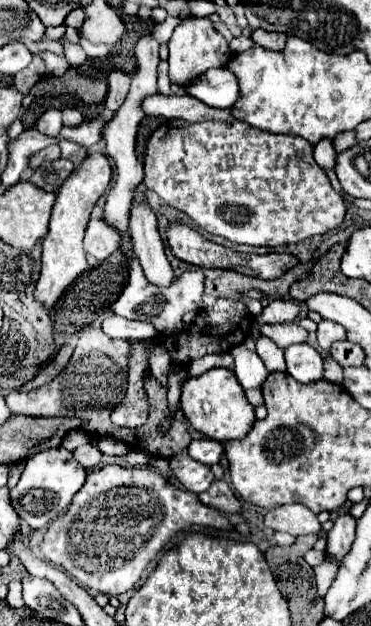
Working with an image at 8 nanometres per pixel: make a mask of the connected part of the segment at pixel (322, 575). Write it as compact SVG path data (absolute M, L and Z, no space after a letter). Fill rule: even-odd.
M325 551L323 563L315 567L315 577L317 577L317 585L319 585L319 593L321 593L321 595L325 595L325 591L329 589L333 577L335 577L335 573L337 573L337 567L339 567L339 565L335 565L335 561L331 559L331 555L327 555L327 551Z

